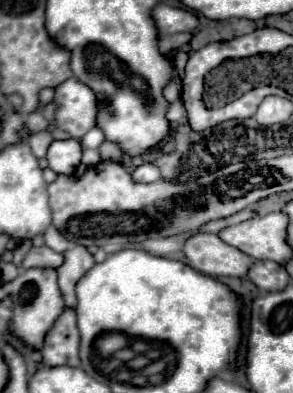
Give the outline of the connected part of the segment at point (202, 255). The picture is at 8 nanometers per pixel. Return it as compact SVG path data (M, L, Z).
M208 232L188 236L182 252L188 264L206 276L244 276L252 264L250 256Z

